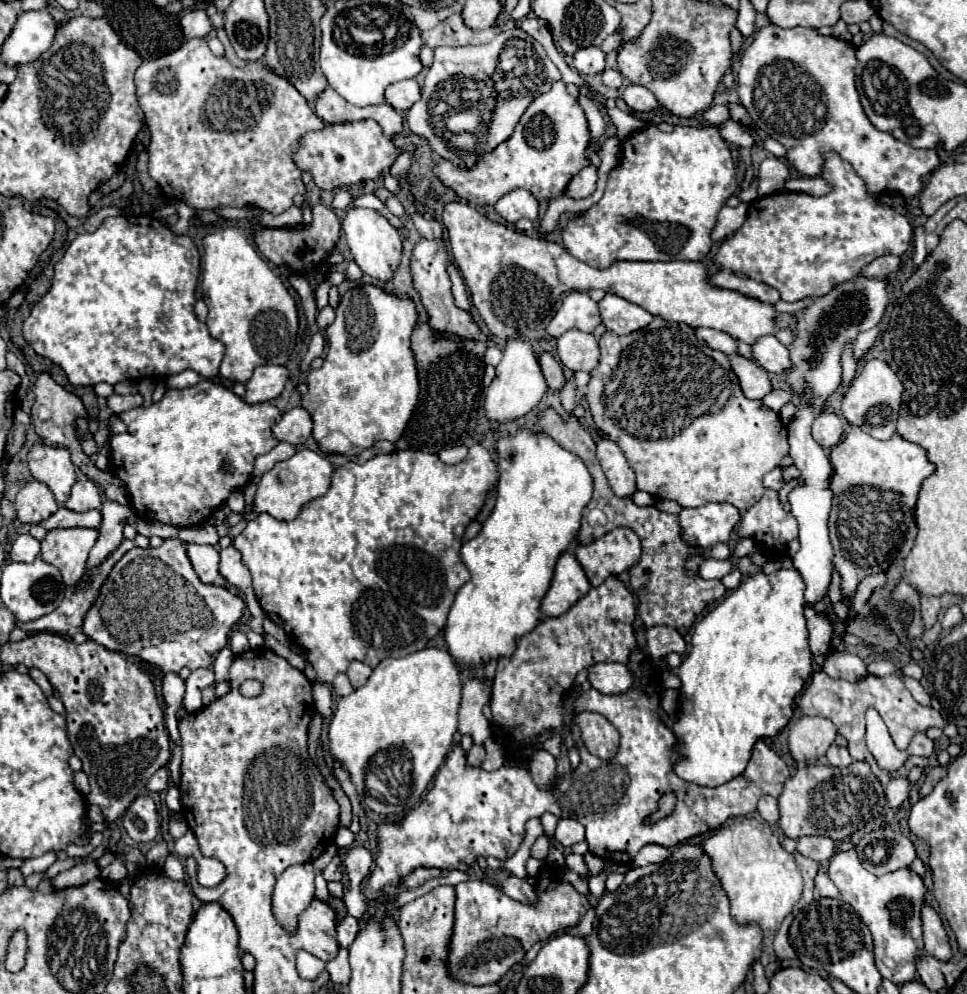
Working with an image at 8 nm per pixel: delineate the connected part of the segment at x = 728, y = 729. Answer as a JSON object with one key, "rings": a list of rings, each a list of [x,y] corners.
{"rings":[[[781,568],[773,574],[757,572],[749,576],[737,590],[729,592],[703,620],[693,628],[691,650],[683,658],[675,674],[681,678],[681,694],[693,694],[693,712],[683,712],[673,732],[679,736],[681,760],[675,764],[675,772],[701,786],[719,786],[739,776],[749,758],[753,744],[759,738],[775,736],[793,716],[793,700],[803,690],[811,676],[811,650],[807,644],[807,624],[803,616],[805,608],[805,582],[795,568]]]}

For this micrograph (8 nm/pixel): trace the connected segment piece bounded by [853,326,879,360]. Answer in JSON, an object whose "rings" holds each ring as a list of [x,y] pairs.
{"rings":[[[875,326],[875,328],[871,328],[871,330],[865,330],[865,332],[861,332],[861,334],[857,336],[855,348],[853,348],[855,360],[859,360],[859,358],[865,356],[865,352],[873,346],[873,342],[875,342],[877,336],[879,336],[879,326]]]}

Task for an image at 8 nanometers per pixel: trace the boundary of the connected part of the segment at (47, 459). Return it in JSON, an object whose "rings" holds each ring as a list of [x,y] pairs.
{"rings":[[[37,442],[27,454],[27,462],[33,478],[47,484],[57,504],[63,506],[71,494],[71,486],[77,480],[75,466],[71,462],[67,448],[55,448],[55,446]]]}

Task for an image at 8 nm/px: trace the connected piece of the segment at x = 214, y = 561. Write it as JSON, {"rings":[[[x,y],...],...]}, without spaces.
{"rings":[[[187,544],[187,554],[203,584],[215,584],[219,580],[219,552],[213,546]]]}

